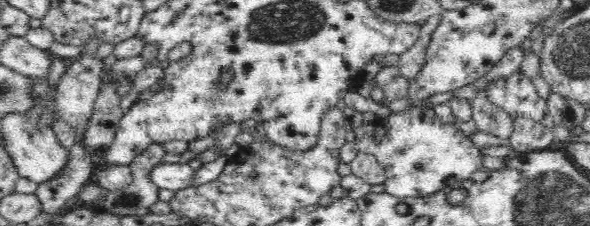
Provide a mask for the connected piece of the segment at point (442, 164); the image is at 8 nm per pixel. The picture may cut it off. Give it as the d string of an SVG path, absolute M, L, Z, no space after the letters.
M413 106L401 112L392 112L380 123L362 123L356 127L355 143L358 152L377 157L378 163L386 170L385 192L398 197L427 196L444 186L453 188L456 181L470 179L470 176L484 169L483 157L470 138L466 138L455 126L453 119L443 121L433 108Z

